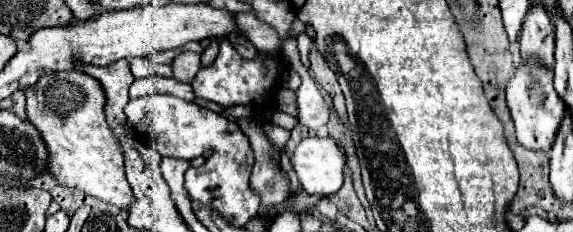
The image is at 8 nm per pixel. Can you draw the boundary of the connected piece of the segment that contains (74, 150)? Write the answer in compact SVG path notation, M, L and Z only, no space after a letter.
M51 72L43 74L37 84L25 90L27 118L41 132L51 152L49 172L59 184L81 188L83 192L109 202L121 210L129 210L133 202L131 186L125 178L123 152L117 138L105 122L105 94L99 82L83 72Z

